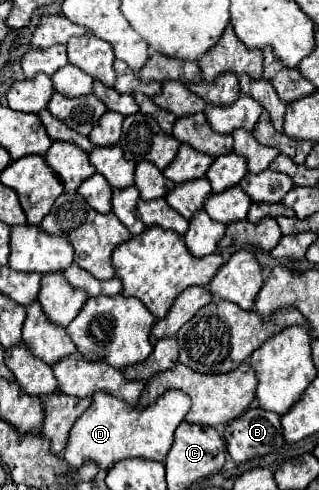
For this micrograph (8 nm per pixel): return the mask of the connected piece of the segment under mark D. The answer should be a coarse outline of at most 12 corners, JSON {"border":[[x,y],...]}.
{"border":[[168,391],[138,409],[94,395],[64,459],[108,471],[166,461],[190,399]]}

